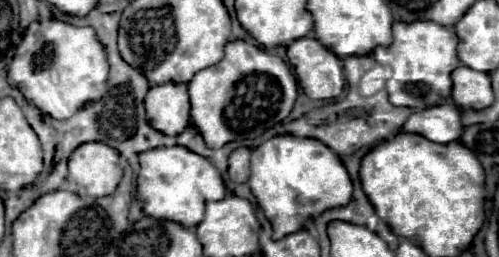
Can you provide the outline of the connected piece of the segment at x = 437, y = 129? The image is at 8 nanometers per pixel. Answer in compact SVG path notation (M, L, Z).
M452 103L412 113L404 125L404 131L418 133L434 143L452 143L462 137L460 111Z

